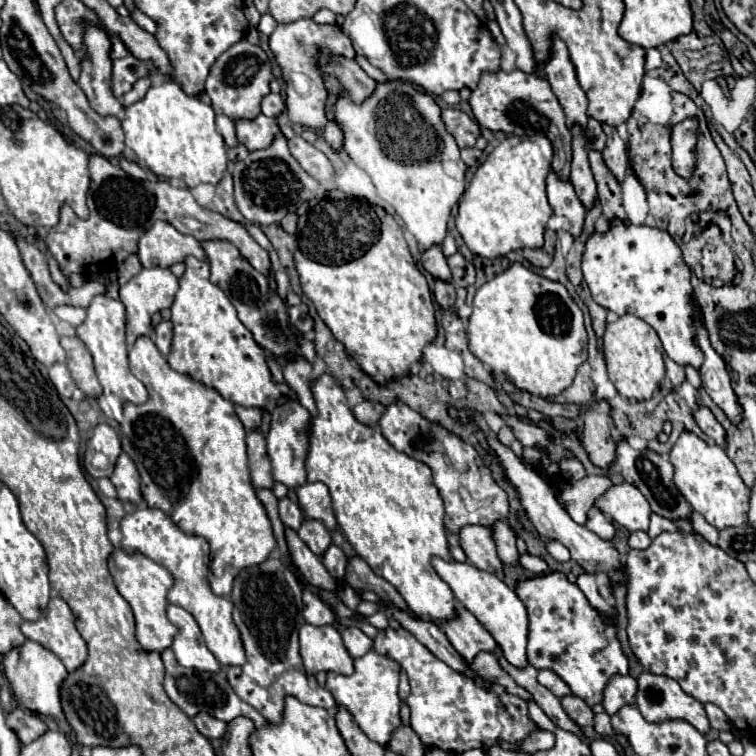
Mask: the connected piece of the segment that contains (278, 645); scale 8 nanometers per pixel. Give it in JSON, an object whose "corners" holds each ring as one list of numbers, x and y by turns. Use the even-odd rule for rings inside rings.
{"corners":[[270,557,260,565,244,569,230,595,234,603,234,623,240,629,248,663,242,667,228,667,228,683,242,701,252,705,266,717,268,723,280,723,284,715,284,699,292,695,302,703,334,709,336,701,328,689,310,685,302,659,298,653,298,629,304,623,302,617,302,585,280,563,278,557]]}

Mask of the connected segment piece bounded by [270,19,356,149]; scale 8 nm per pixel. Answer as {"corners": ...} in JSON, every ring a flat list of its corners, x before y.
{"corners":[[300,19,288,25,278,25,276,31,270,35,270,49,276,57,276,61,282,67,284,79,288,83,286,87,286,111,288,117,310,129,324,129,326,141,334,149,342,149,342,129,334,123,328,121,324,115,324,101,326,101,326,89,322,81,322,73,316,65,316,51,324,49,330,55,344,55,344,57,354,57,354,47,350,39,334,25,316,25,312,19]]}

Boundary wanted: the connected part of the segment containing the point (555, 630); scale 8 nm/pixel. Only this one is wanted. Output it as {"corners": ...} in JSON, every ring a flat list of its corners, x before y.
{"corners":[[550,571,546,575,536,575,530,579,520,579,516,583,516,593,524,601,528,609,528,661,536,669,552,669,558,673,572,689,576,697,586,701,586,705,594,707,596,703,602,703,604,689,608,681,614,675,628,675,630,663,626,653,622,651,622,645,616,635,616,625,608,623,606,617,600,617,596,609,592,609,590,601,584,597,580,587,576,583,570,583,564,573,560,571]]}

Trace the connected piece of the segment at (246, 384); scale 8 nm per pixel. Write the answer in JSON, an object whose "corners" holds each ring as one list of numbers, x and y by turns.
{"corners":[[186,257,184,259,186,271,180,277,180,289,174,297,172,303,172,325,174,325,174,337,172,337,172,347,168,353,168,365,178,371,178,373,188,373,194,379,198,379,200,383,216,389,224,399,244,405,244,407,262,407,268,409,272,414,272,409,276,407,278,399,285,395,290,399,296,399,296,394,286,383,274,383,272,381,272,373,268,369,268,361,266,361,266,353,256,345,256,341,252,339,252,333,248,333,248,329,244,329,242,321,236,315,234,305,230,303,230,299,226,297,226,293,218,287,210,283,210,265,208,261,200,261,196,257]]}

